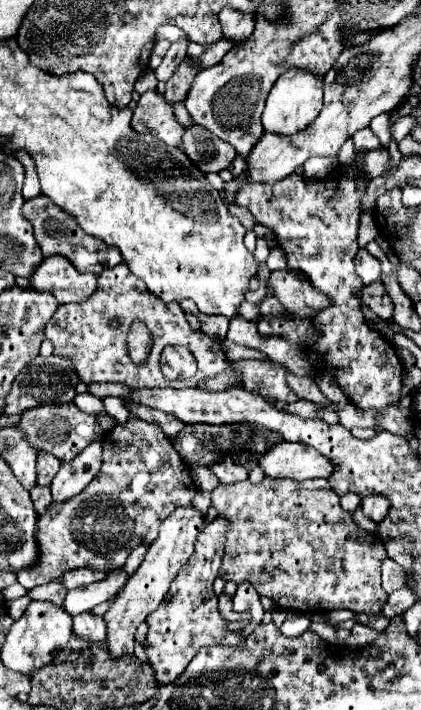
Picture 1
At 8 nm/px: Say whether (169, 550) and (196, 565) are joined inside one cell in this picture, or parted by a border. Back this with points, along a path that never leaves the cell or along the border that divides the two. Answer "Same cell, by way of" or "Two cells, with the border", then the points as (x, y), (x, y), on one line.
Two cells, with the border (158, 607), (164, 600), (164, 595), (170, 589), (170, 585), (176, 578), (176, 575), (192, 556), (198, 535), (203, 527)

